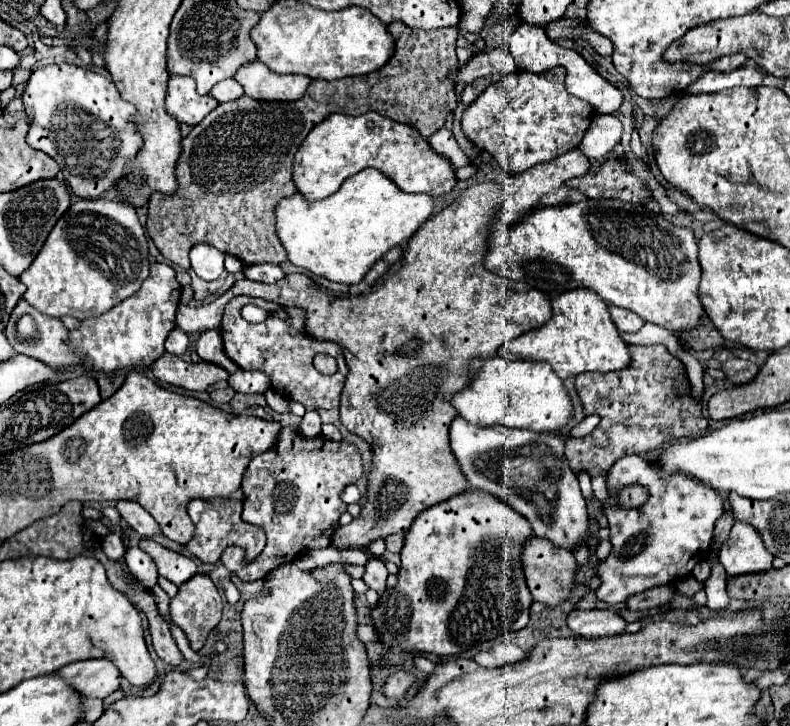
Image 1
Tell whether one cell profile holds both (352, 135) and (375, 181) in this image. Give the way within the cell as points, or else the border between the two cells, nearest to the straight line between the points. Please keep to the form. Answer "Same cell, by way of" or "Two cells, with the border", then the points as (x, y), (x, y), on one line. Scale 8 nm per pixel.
Two cells, with the border (337, 192), (348, 178), (355, 176), (366, 168), (372, 167), (392, 180), (400, 190), (413, 193)

